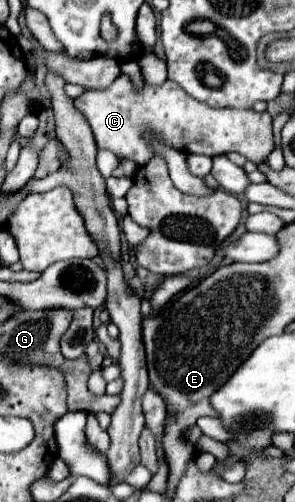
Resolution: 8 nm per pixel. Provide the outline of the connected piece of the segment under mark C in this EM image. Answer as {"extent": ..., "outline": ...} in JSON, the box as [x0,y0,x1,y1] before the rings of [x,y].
{"extent":[75,75,273,165],"outline":[[[119,75],[109,89],[87,89],[75,99],[75,107],[83,113],[83,117],[87,117],[97,147],[109,149],[119,157],[129,157],[137,165],[145,165],[153,157],[149,145],[141,137],[145,127],[157,131],[167,145],[187,153],[203,153],[213,157],[237,151],[249,161],[257,163],[273,151],[271,115],[267,111],[257,113],[253,109],[213,109],[193,99],[189,93],[185,93],[185,89],[169,79],[157,87],[145,85],[137,93],[133,91],[129,77]]]}

